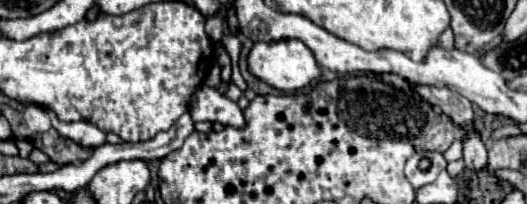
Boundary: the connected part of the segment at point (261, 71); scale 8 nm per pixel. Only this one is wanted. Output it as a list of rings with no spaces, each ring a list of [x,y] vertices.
[[[296,39],[254,43],[250,53],[248,53],[248,71],[256,79],[260,79],[266,85],[270,85],[274,89],[280,89],[280,91],[298,91],[320,75],[318,63],[316,63],[312,51],[302,41],[296,41]]]

